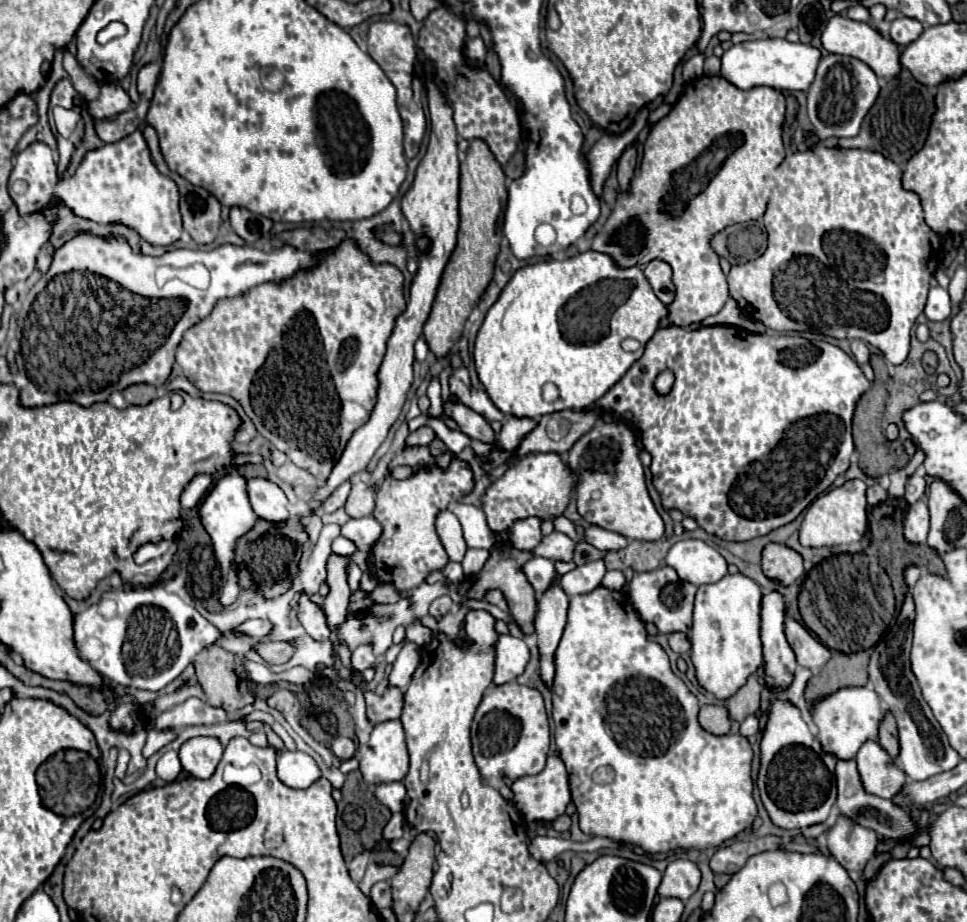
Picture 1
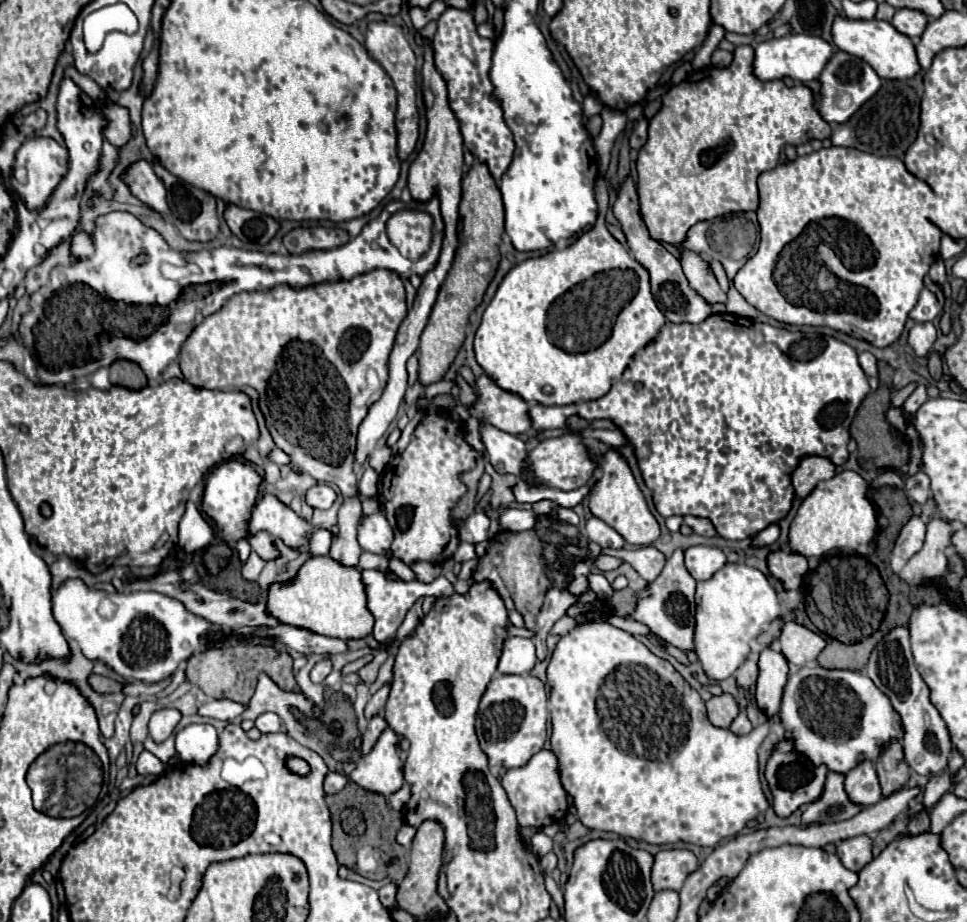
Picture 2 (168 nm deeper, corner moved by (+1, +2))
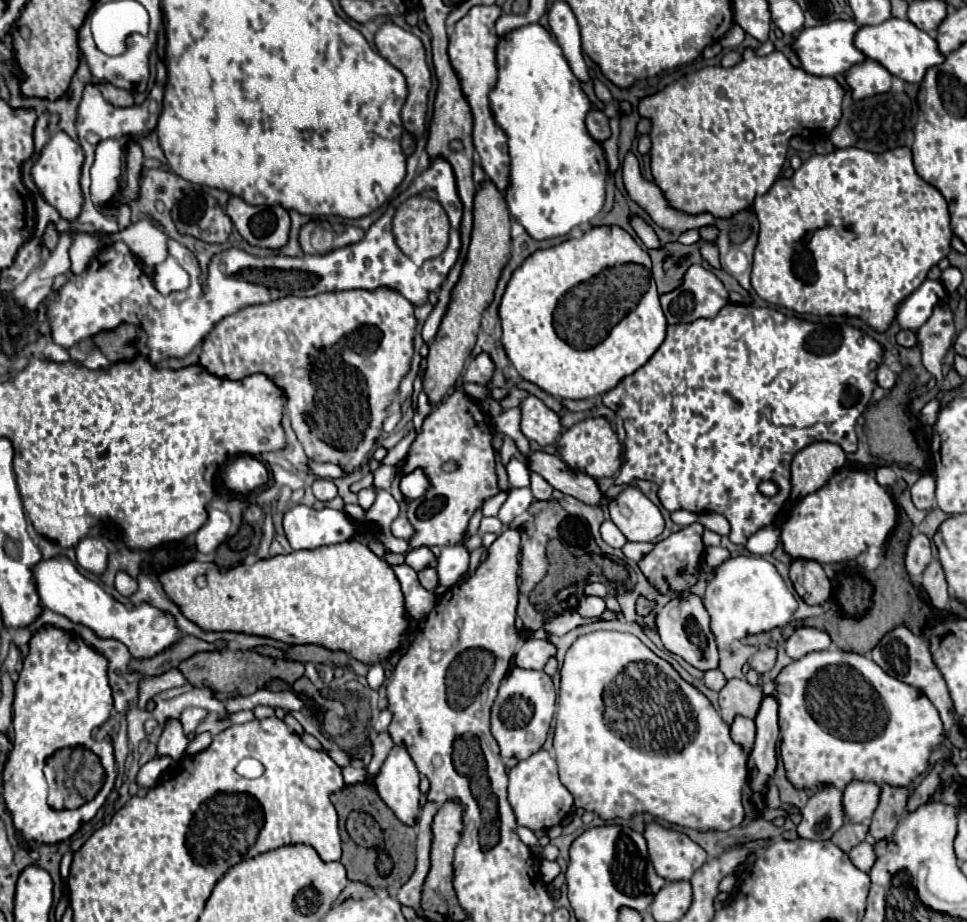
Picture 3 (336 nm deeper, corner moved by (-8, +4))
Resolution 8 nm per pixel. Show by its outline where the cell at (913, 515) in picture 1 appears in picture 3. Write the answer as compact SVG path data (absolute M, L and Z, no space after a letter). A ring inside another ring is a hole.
M916 533L910 543L908 543L908 551L906 551L906 571L912 577L920 577L924 567L932 561L932 543L926 535Z

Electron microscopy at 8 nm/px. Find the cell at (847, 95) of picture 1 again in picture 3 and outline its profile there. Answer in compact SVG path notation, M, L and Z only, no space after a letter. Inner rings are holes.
M866 59L860 65L854 65L846 73L848 87L852 89L854 99L872 97L878 93L886 93L892 85L892 75L872 59Z

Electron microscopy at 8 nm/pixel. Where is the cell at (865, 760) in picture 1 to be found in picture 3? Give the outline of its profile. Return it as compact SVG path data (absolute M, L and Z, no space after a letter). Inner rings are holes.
M852 781L850 785L846 785L842 793L846 819L852 823L870 821L874 809L878 807L878 799L880 799L880 787L876 783Z

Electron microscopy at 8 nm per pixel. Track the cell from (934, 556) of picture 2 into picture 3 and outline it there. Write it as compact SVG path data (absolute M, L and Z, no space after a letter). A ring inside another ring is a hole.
M932 559L926 571L922 573L922 589L928 593L930 603L934 609L942 611L948 607L948 585L944 579L944 571L938 563L938 559Z

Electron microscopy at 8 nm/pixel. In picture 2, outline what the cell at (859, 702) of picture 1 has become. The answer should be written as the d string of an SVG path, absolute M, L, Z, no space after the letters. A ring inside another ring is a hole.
M805 667L797 675L789 675L789 681L783 691L781 701L781 723L785 727L785 735L795 739L795 749L805 753L815 765L827 765L829 771L847 773L863 759L875 761L879 753L887 747L891 739L903 737L901 717L891 707L889 699L875 687L875 683L857 671L839 671L839 669L823 669L823 667Z

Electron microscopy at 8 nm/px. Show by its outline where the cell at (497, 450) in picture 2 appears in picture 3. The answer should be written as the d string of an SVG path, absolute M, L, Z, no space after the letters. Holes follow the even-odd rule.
M538 451L530 455L530 469L540 473L554 489L562 491L564 495L572 495L586 505L600 505L604 501L604 493L600 491L594 477L574 471L568 467L560 457Z

